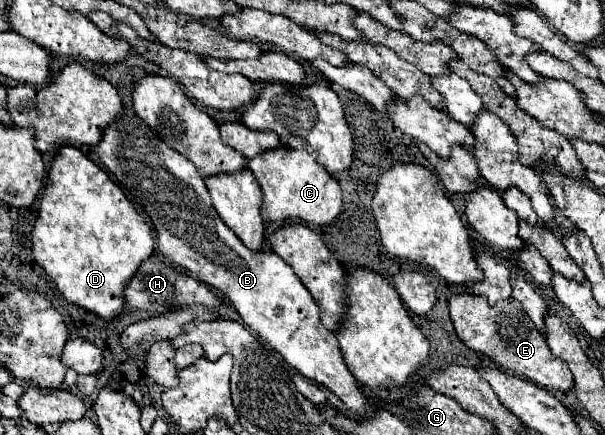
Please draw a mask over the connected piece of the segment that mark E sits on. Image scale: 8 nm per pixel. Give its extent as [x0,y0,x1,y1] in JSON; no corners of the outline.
[448,293,572,391]

